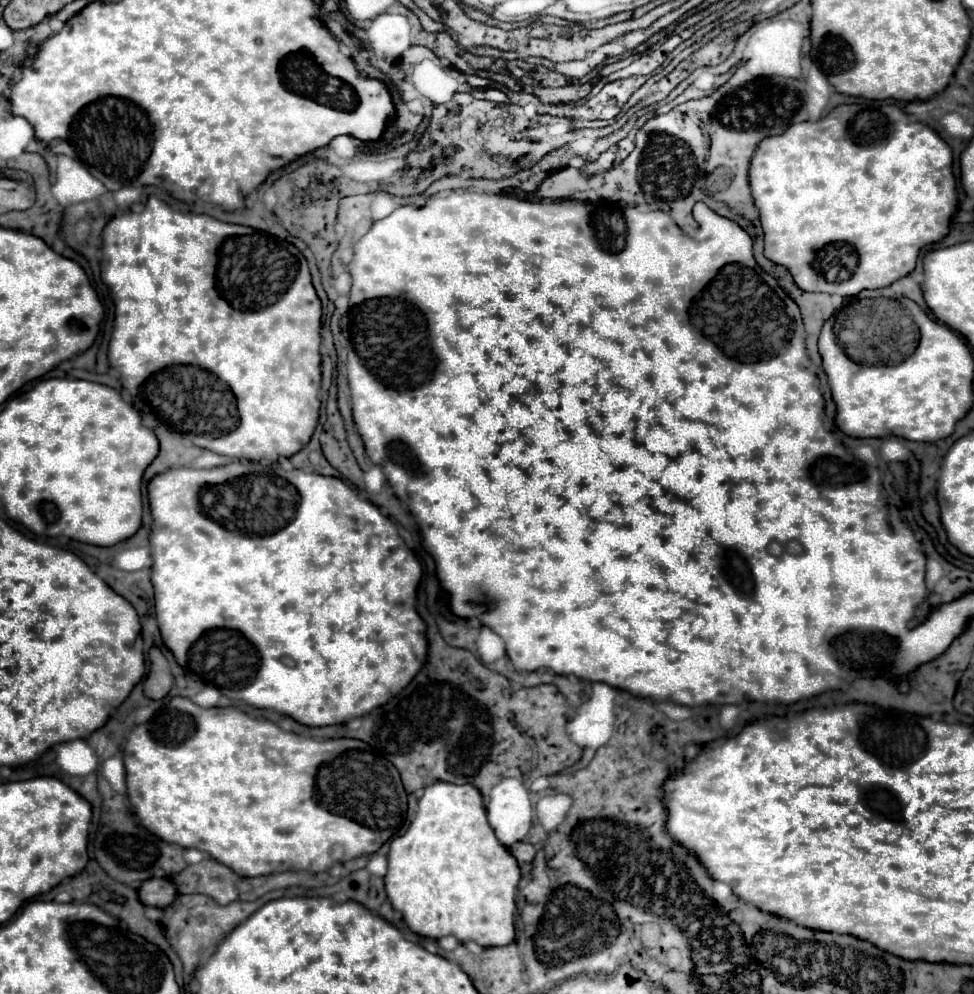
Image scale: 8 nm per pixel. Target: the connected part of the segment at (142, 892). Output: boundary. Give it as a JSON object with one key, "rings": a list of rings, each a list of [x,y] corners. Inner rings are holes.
{"rings":[[[146,879],[142,881],[142,885],[138,887],[138,897],[144,905],[152,905],[152,907],[166,907],[168,903],[172,903],[172,899],[178,895],[176,887],[172,885],[170,879]]]}

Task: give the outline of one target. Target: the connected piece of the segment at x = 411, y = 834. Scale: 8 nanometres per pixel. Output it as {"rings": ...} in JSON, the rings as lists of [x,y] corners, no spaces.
{"rings":[[[446,781],[430,783],[418,799],[418,813],[408,831],[390,843],[388,873],[384,877],[386,895],[388,901],[392,895],[392,907],[402,913],[406,925],[414,933],[432,939],[452,935],[460,943],[474,941],[482,947],[508,945],[514,941],[516,885],[520,881],[520,869],[516,859],[512,859],[512,853],[506,847],[500,847],[492,827],[488,827],[484,811],[482,795],[474,785],[454,785]]]}

